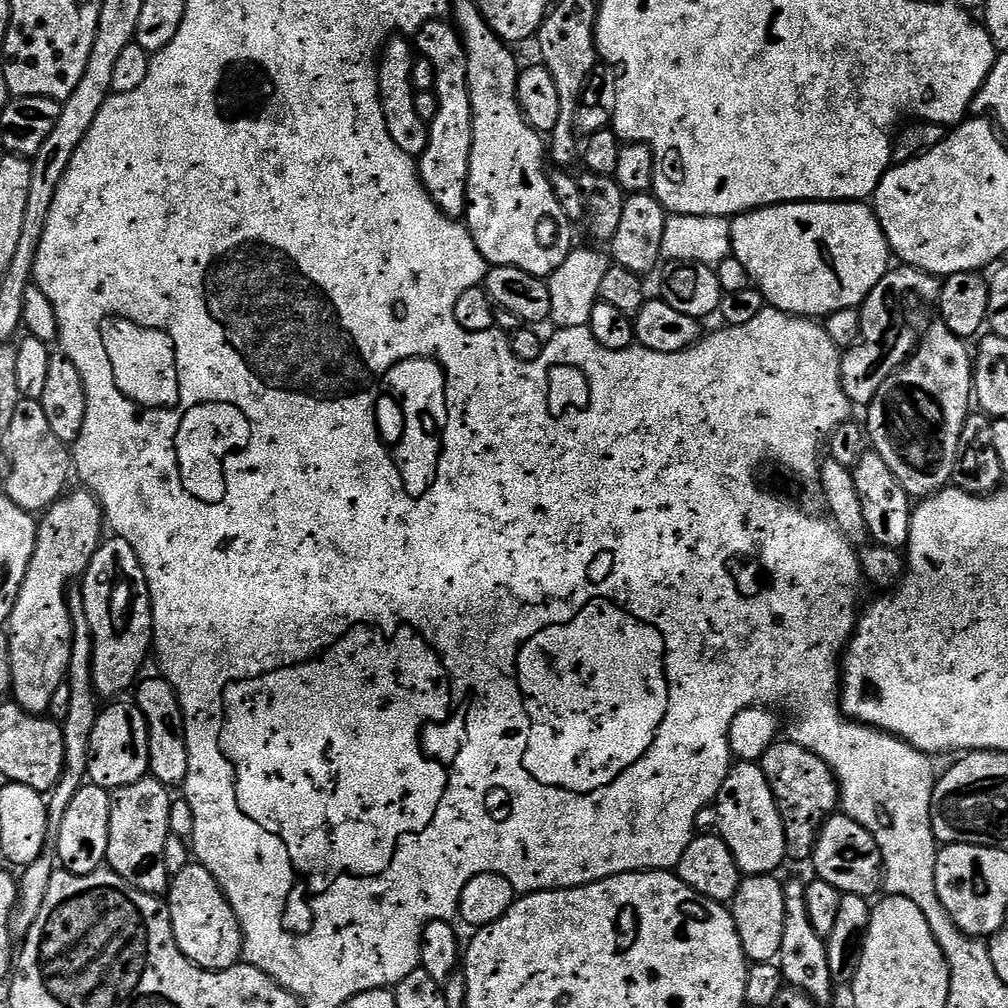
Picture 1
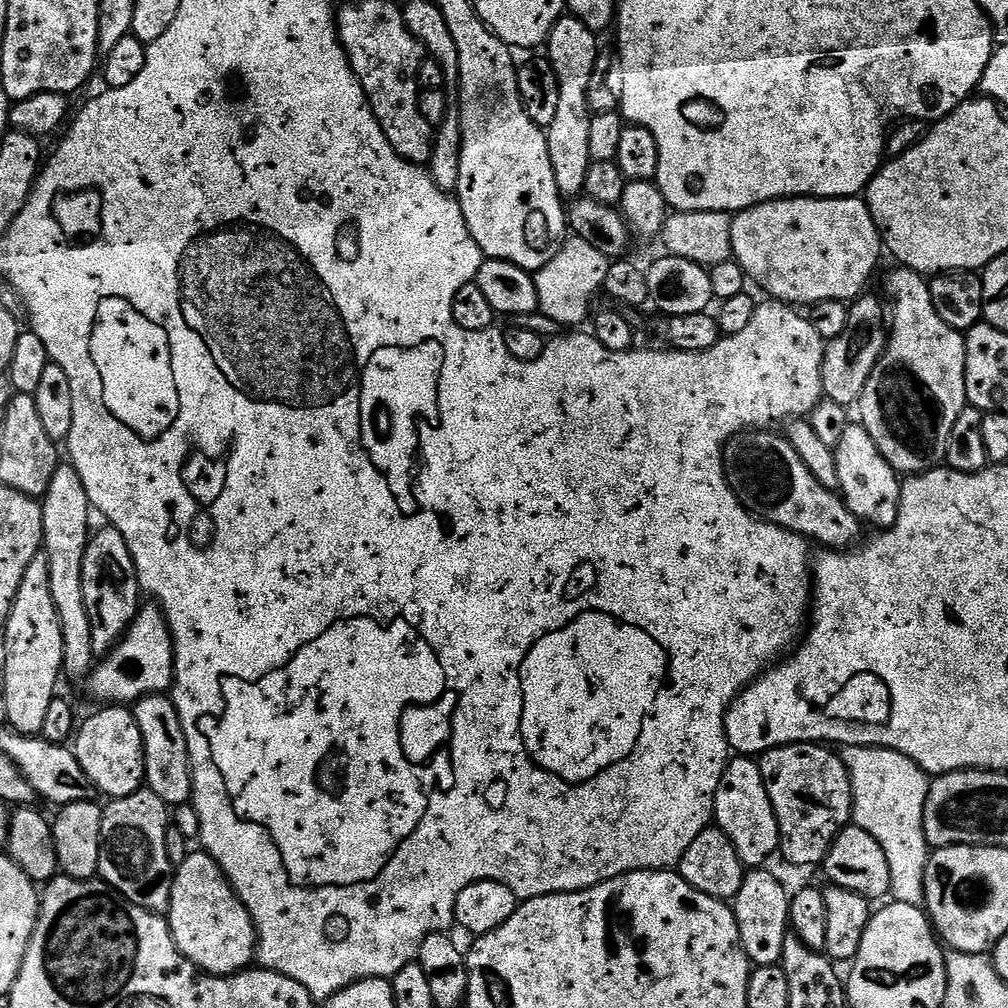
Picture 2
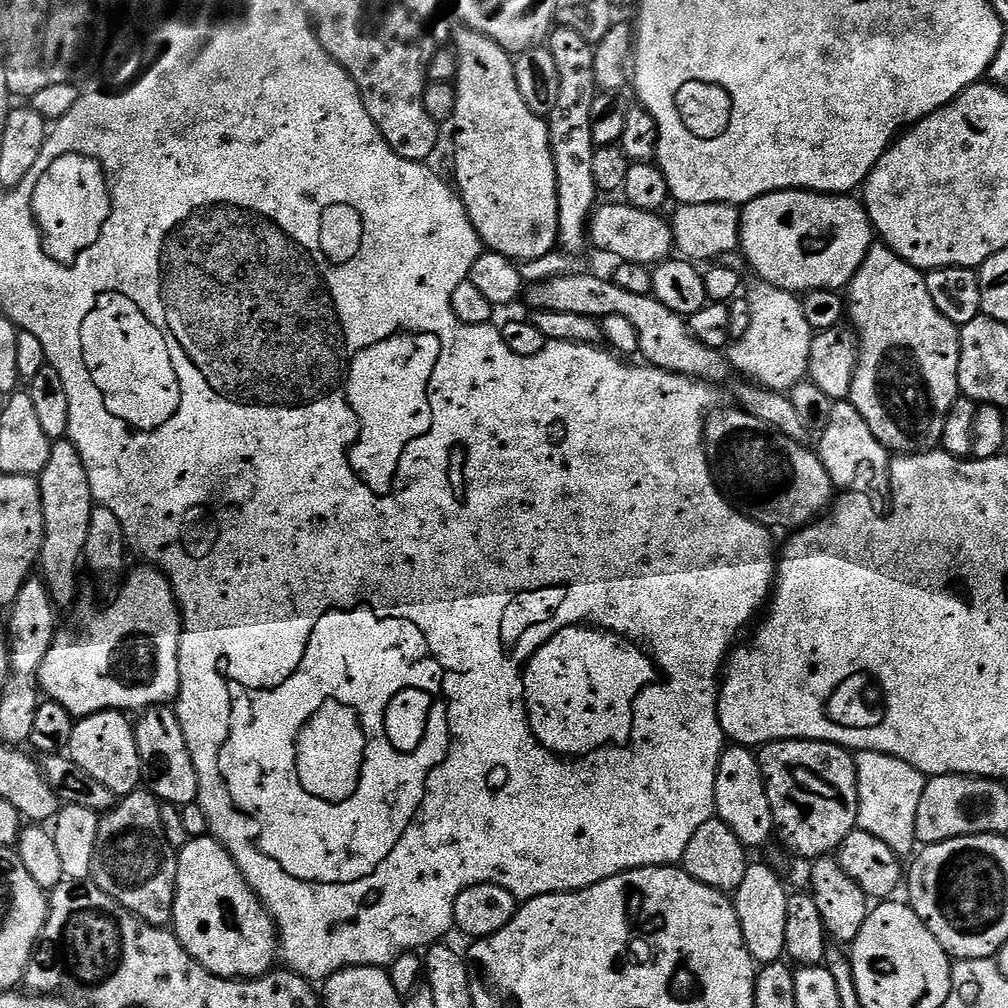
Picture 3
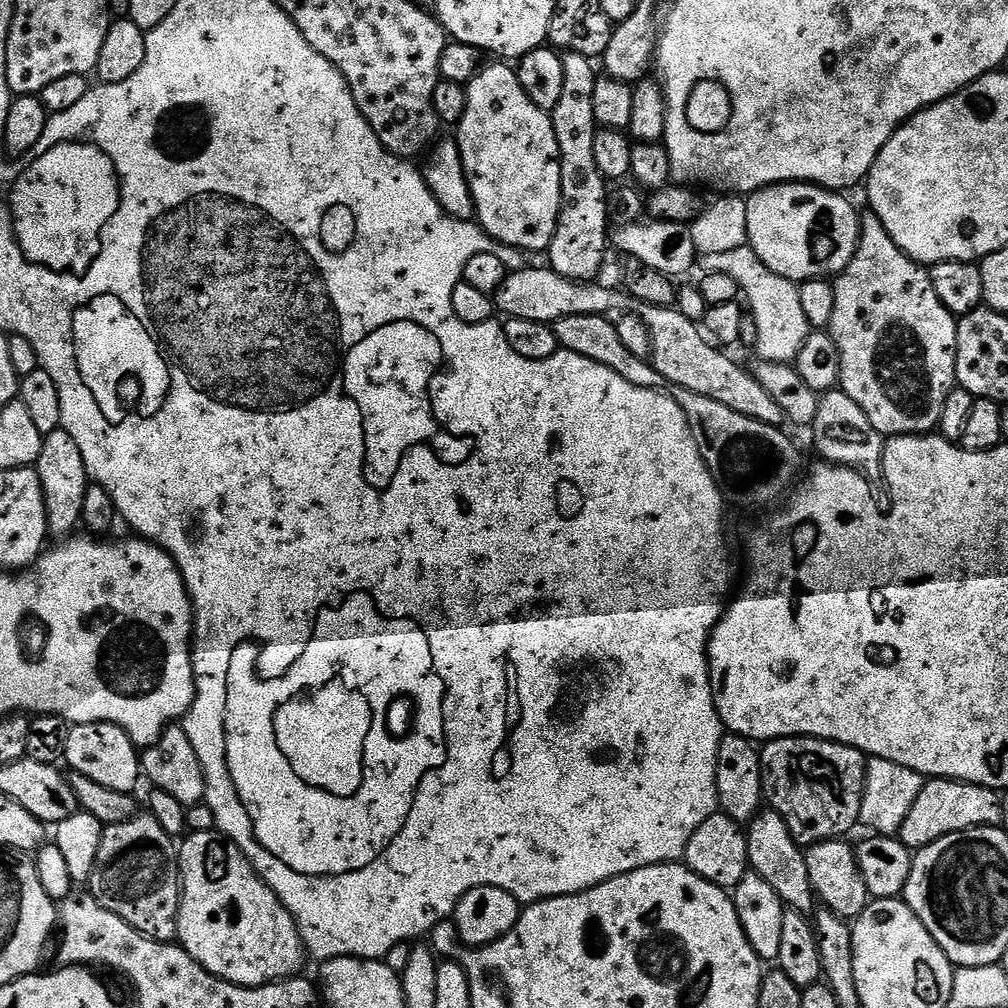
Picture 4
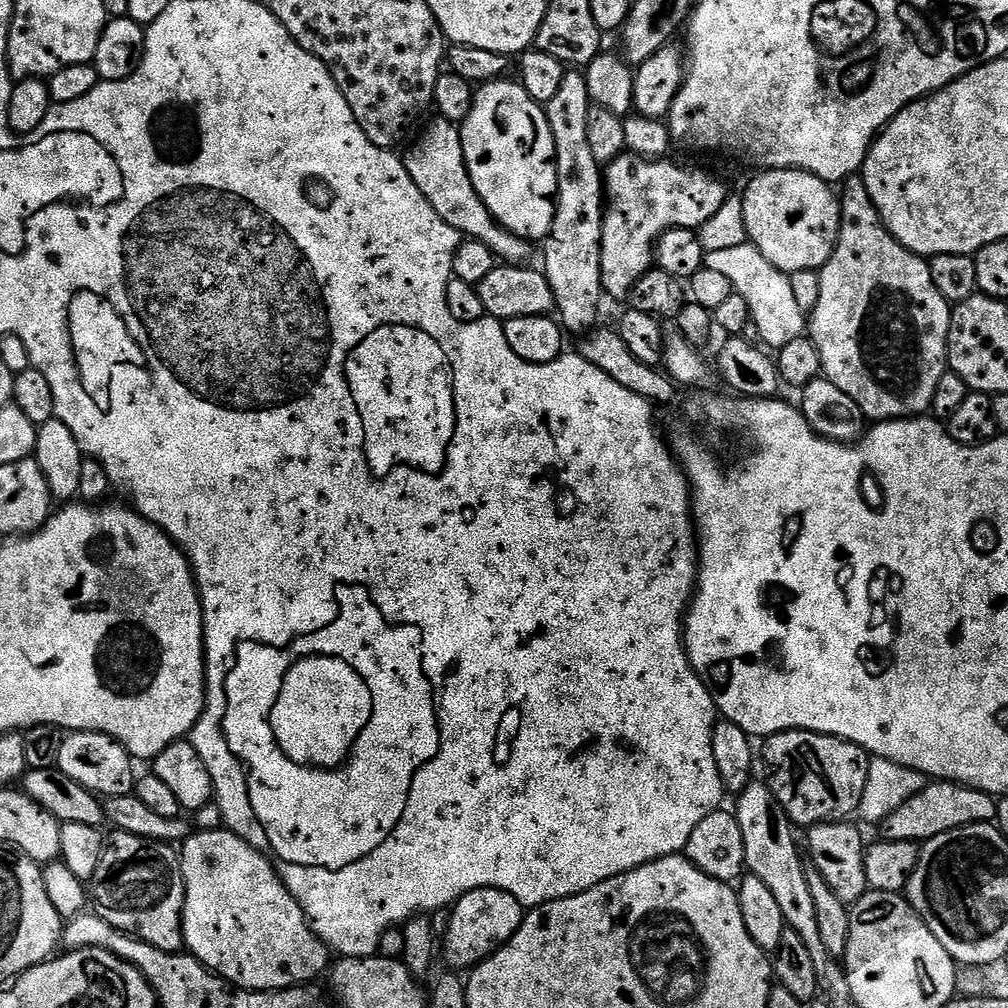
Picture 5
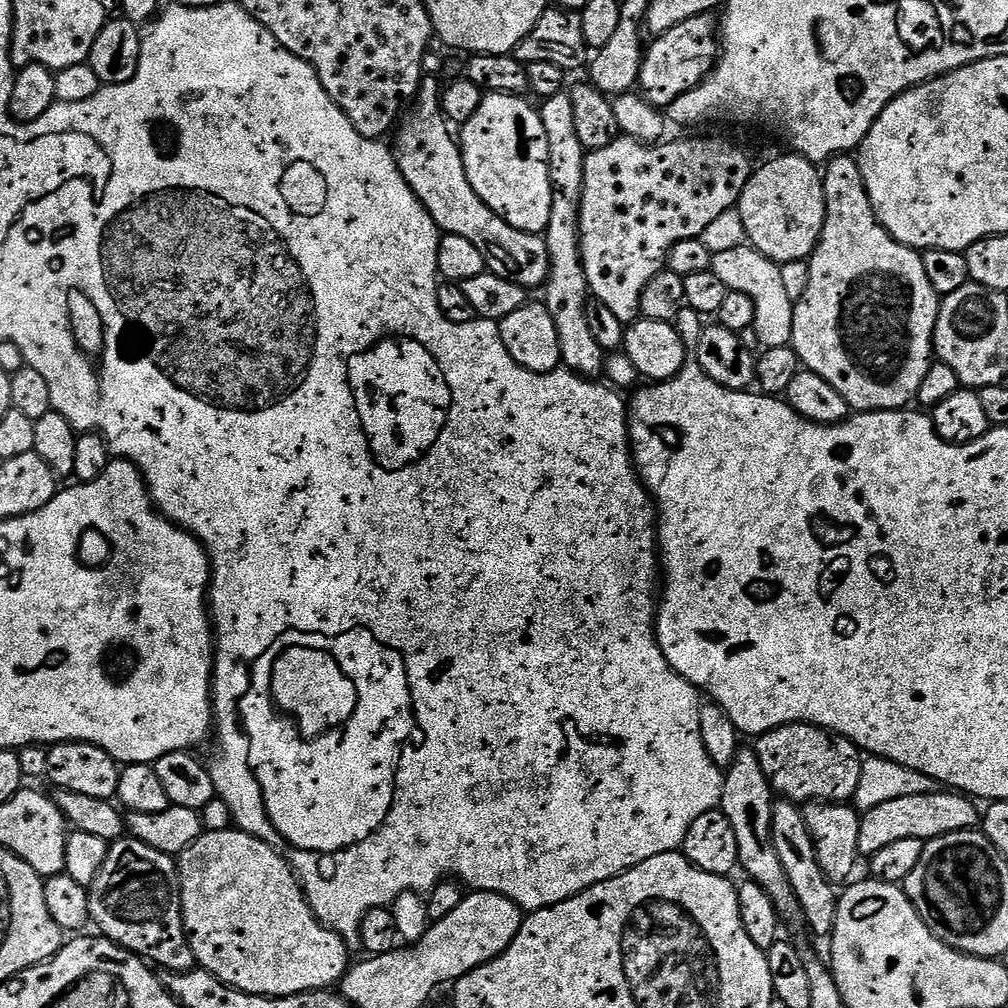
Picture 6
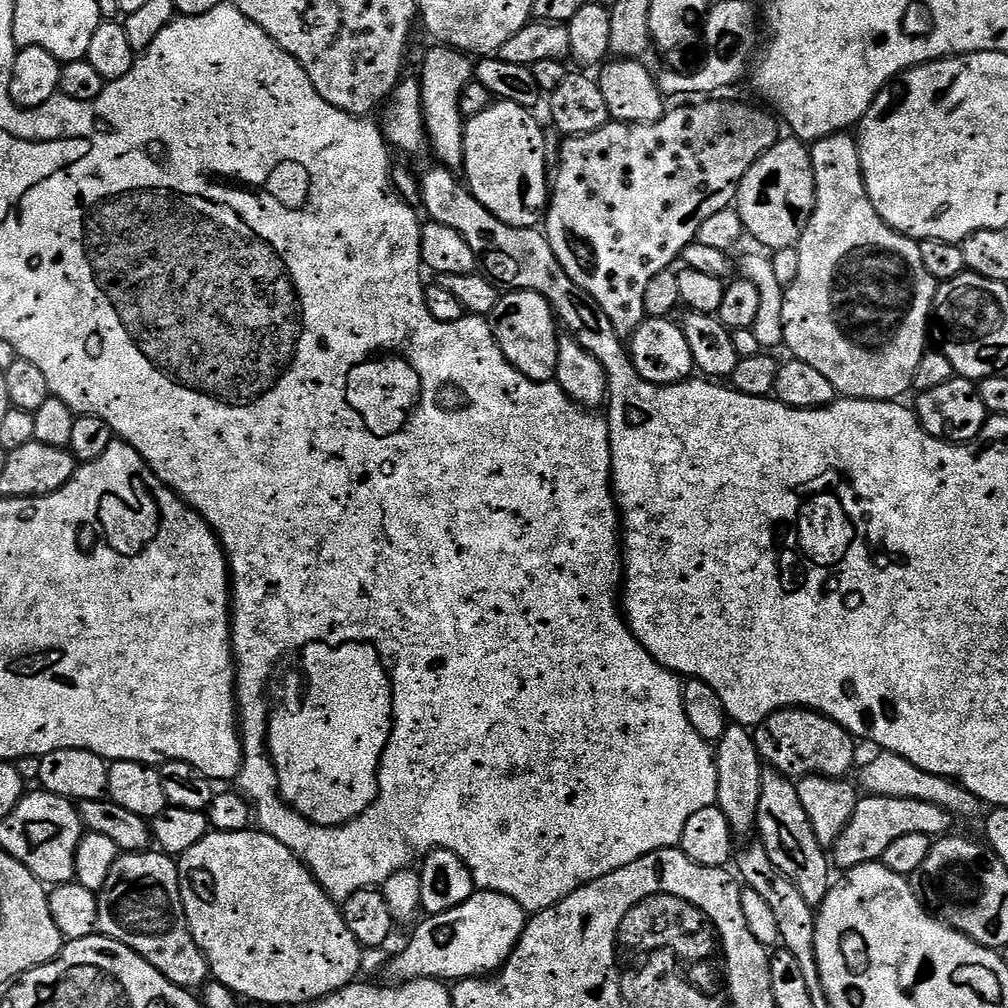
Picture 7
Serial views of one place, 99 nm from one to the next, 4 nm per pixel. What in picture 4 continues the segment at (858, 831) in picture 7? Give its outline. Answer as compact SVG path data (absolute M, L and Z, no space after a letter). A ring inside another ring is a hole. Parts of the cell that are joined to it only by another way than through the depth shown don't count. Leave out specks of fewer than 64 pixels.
M929 779L914 806L910 806L910 814L906 814L906 822L902 822L898 838L908 848L919 850L938 842L938 838L946 838L946 834L1003 825L1004 808L1000 805L1000 796L1001 793L995 788L964 784L961 780Z

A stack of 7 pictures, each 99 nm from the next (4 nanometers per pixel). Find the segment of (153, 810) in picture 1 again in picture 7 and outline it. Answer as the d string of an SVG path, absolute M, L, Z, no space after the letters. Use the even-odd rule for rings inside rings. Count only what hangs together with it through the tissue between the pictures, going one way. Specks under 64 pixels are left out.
M159 850L126 852L117 856L114 866L110 866L110 878L106 878L106 886L98 893L98 928L111 940L122 942L130 950L137 952L143 960L150 962L150 966L154 966L154 970L158 970L180 988L200 990L209 983L208 960L194 942L184 913L177 861Z

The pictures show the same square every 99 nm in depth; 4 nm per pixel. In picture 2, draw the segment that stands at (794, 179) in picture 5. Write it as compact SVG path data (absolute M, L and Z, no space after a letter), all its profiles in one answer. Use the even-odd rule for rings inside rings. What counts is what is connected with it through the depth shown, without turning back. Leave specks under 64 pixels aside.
M793 196L783 200L767 200L765 204L756 204L752 208L747 208L732 216L732 254L736 263L742 266L745 277L752 280L760 288L765 288L771 299L778 300L782 304L789 306L811 306L818 302L827 300L843 300L851 302L865 291L868 279L872 276L872 271L876 268L876 263L882 256L882 241L880 232L876 228L874 218L870 214L867 203L863 199L855 196Z

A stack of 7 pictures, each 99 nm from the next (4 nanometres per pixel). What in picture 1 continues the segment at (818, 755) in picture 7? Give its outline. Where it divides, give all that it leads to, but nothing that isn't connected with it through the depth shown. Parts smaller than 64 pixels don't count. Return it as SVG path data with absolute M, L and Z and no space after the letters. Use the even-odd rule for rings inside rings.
M777 742L767 748L758 761L770 782L770 790L782 818L786 838L787 859L807 861L816 846L816 838L824 823L840 808L840 786L826 762L810 750L791 742Z

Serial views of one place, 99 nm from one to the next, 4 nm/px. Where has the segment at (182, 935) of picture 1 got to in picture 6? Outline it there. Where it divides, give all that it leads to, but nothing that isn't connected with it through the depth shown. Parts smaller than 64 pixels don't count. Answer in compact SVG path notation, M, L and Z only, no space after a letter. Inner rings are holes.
M229 830L227 832L209 832L205 831L203 836L199 836L178 857L178 871L180 873L180 901L184 911L184 929L188 931L188 941L196 955L197 965L205 972L212 972L222 983L228 984L231 988L237 988L240 992L245 992L251 996L297 996L303 992L319 992L321 990L331 989L343 981L344 973L350 967L348 960L348 948L344 937L326 927L318 919L311 906L308 904L308 898L304 894L303 887L292 867L276 849L272 848L266 842L262 842L257 836L252 836L248 832L239 830Z

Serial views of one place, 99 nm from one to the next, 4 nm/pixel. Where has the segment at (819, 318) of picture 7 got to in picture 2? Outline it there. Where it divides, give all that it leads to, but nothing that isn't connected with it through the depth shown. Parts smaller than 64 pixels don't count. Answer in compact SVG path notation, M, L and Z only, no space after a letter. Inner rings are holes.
M903 266L893 269L884 280L885 293L883 292L885 297L888 295L892 299L888 346L874 366L870 380L866 382L866 390L862 390L858 401L858 420L868 431L870 438L874 438L874 446L878 446L882 458L890 462L896 473L919 474L945 463L950 430L954 430L958 414L962 414L968 404L965 333L946 326L946 322L938 318L938 310L934 310L934 298L928 289L929 281L921 273Z

